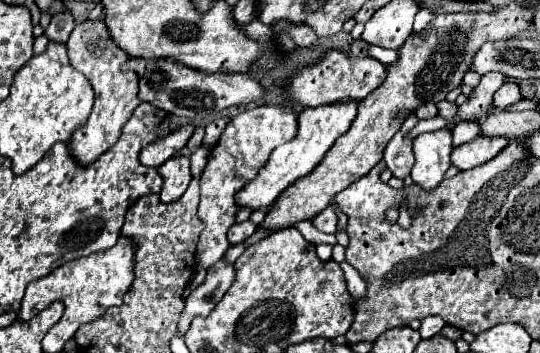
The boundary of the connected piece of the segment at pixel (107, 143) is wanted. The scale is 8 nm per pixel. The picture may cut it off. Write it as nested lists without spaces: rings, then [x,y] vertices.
[[[104,18],[78,22],[66,44],[68,44],[70,64],[90,80],[90,84],[94,88],[94,94],[96,94],[96,102],[94,102],[94,108],[92,108],[86,124],[82,124],[72,134],[72,142],[70,142],[76,160],[86,164],[90,160],[94,162],[102,152],[106,152],[110,146],[116,144],[116,140],[120,138],[124,122],[132,116],[134,108],[140,104],[140,98],[138,98],[138,74],[124,72],[120,68],[122,64],[126,64],[130,60],[130,56],[126,52],[122,52],[110,40]]]

